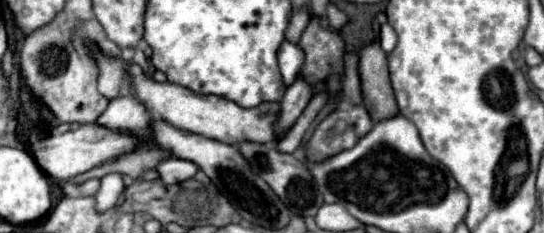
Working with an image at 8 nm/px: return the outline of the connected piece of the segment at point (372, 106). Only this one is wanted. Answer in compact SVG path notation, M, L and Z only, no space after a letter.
M378 41L360 51L360 77L364 107L370 113L372 121L378 123L398 115L398 103L390 85L386 53Z

